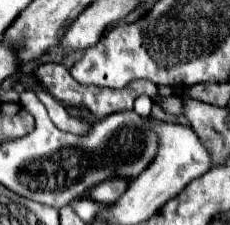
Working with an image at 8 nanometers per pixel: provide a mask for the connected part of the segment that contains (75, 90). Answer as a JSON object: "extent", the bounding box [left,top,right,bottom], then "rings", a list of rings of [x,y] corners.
{"extent":[34,63,162,119],"rings":[[[48,63],[48,65],[38,67],[34,77],[42,83],[42,87],[46,91],[50,91],[54,95],[54,99],[58,99],[64,105],[76,105],[80,109],[86,109],[86,113],[92,115],[94,119],[102,119],[102,117],[106,117],[110,113],[116,113],[116,111],[132,109],[136,97],[140,97],[140,95],[148,95],[156,105],[160,105],[160,97],[162,97],[158,87],[148,83],[148,81],[132,81],[132,85],[128,85],[124,89],[104,89],[104,87],[98,87],[98,85],[80,85],[70,75],[70,71],[66,67],[62,67],[62,65],[58,65],[58,63]]]}

